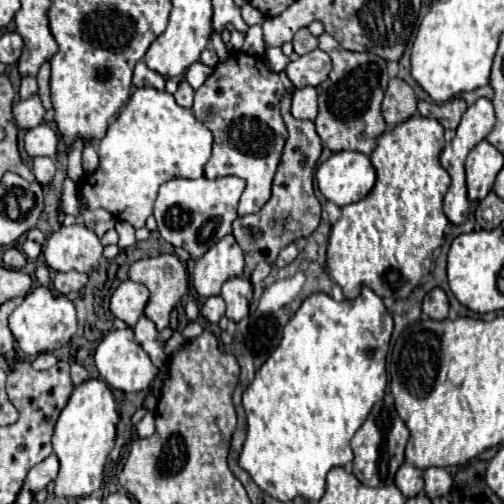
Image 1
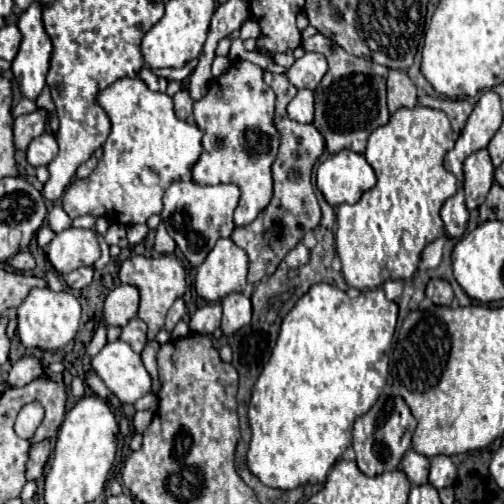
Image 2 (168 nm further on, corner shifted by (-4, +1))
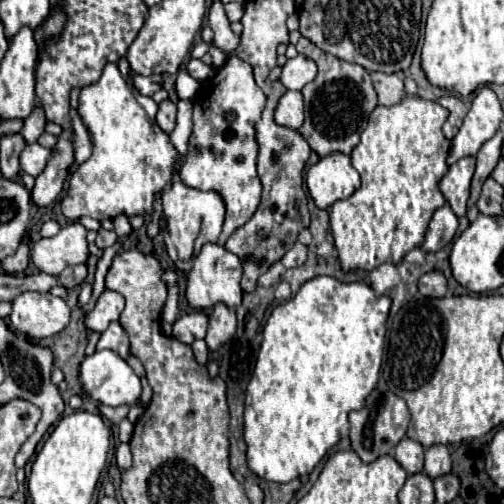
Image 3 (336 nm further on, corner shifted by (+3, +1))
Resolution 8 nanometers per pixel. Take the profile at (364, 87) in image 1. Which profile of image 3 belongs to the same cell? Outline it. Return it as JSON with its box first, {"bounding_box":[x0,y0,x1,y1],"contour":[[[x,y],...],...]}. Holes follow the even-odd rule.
{"bounding_box":[297,36,377,156],"contour":[[[303,36],[297,42],[297,52],[309,56],[319,66],[317,78],[301,90],[305,96],[305,122],[299,132],[319,156],[327,156],[331,152],[351,154],[351,150],[359,144],[361,132],[367,128],[369,114],[377,106],[377,92],[371,82],[371,72],[359,64],[351,64],[323,52]]]}

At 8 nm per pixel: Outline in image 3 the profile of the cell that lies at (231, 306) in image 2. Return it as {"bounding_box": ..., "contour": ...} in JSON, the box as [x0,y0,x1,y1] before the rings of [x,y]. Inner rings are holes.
{"bounding_box":[205,304,237,350],"contour":[[[225,304],[213,306],[209,314],[209,330],[205,336],[205,342],[211,350],[217,350],[225,340],[229,340],[235,334],[237,328],[237,314],[235,310],[227,308]]]}

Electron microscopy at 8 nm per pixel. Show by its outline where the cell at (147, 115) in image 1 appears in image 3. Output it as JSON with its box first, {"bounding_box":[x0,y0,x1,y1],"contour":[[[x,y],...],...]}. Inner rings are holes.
{"bounding_box":[61,64,181,220],"contour":[[[107,64],[99,82],[81,88],[79,114],[93,132],[95,144],[91,158],[71,174],[69,188],[61,200],[63,216],[69,220],[81,216],[113,220],[121,214],[151,216],[153,200],[173,182],[181,166],[177,164],[177,148],[173,148],[169,134],[161,132],[155,120],[157,102],[141,96],[115,64]]]}

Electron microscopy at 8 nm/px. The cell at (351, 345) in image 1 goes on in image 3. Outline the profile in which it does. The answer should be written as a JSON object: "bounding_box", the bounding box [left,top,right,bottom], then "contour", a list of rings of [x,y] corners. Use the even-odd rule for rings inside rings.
{"bounding_box":[243,276,391,482],"contour":[[[315,276],[315,278],[307,280],[291,300],[279,304],[271,312],[271,316],[269,316],[265,328],[263,328],[263,344],[261,344],[257,366],[255,366],[255,372],[253,372],[253,378],[247,386],[247,396],[245,396],[243,437],[245,444],[247,444],[247,464],[249,464],[249,470],[253,474],[257,474],[261,480],[267,480],[267,482],[291,482],[295,478],[309,476],[313,472],[313,468],[321,462],[321,458],[343,436],[349,434],[347,414],[365,404],[365,398],[377,386],[377,380],[379,380],[379,368],[381,368],[382,356],[386,348],[385,332],[387,332],[389,308],[391,308],[391,300],[387,296],[375,296],[375,292],[369,284],[359,284],[359,282],[341,284],[331,276]]]}

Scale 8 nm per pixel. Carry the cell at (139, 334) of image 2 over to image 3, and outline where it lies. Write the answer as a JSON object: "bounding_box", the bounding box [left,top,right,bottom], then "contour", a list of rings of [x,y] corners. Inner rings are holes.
{"bounding_box":[97,322,131,358],"contour":[[[113,322],[113,324],[101,334],[101,338],[99,338],[99,342],[97,342],[97,350],[103,350],[103,348],[119,352],[121,358],[127,358],[127,356],[129,356],[129,352],[131,352],[129,336],[127,336],[125,328],[121,328],[119,322]]]}

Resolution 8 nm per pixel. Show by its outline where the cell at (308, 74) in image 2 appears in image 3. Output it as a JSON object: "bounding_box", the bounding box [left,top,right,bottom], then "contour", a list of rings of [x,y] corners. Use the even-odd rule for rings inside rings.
{"bounding_box":[279,54,317,90],"contour":[[[299,54],[287,60],[279,80],[287,90],[301,90],[305,84],[309,84],[315,78],[315,74],[317,74],[317,64],[307,56]]]}

